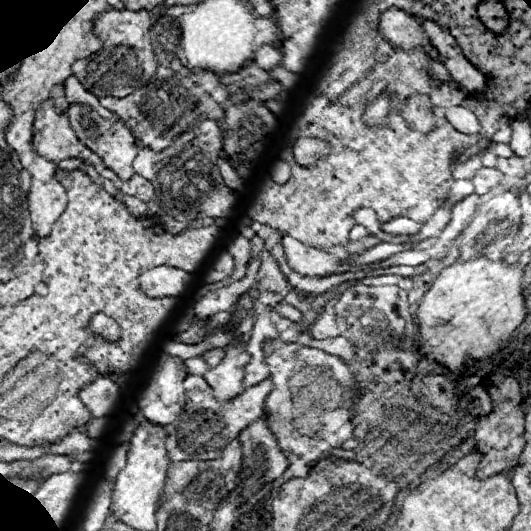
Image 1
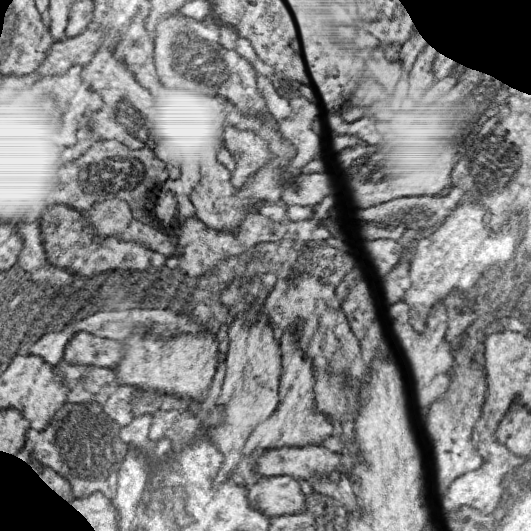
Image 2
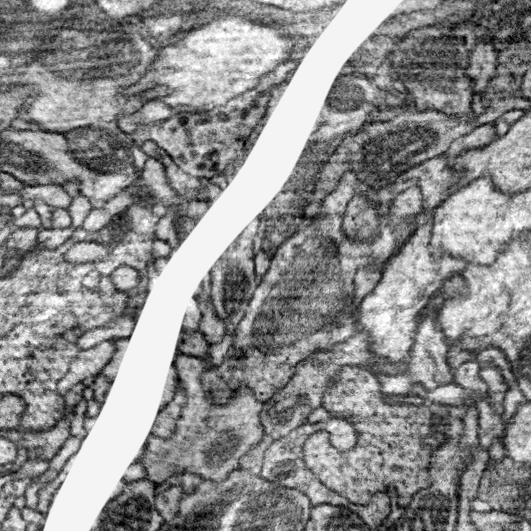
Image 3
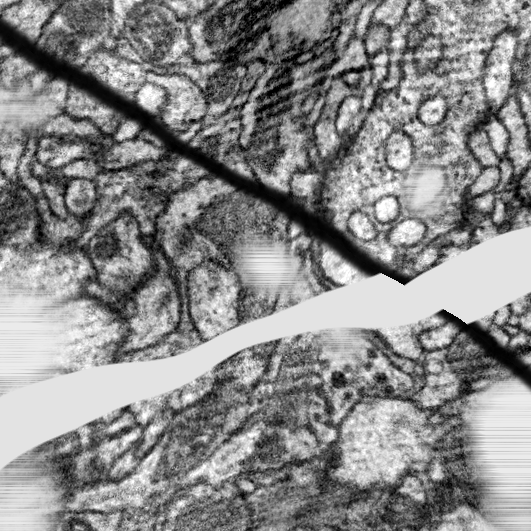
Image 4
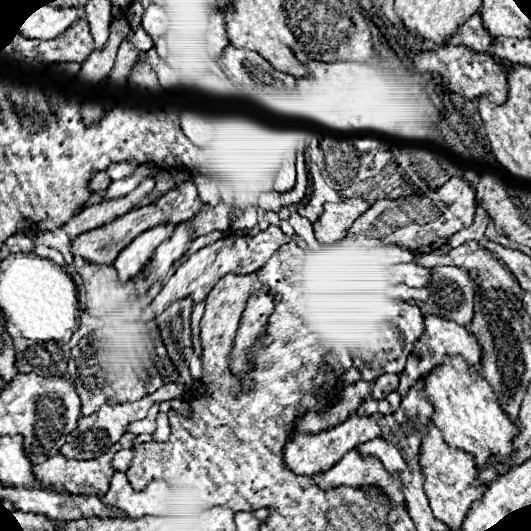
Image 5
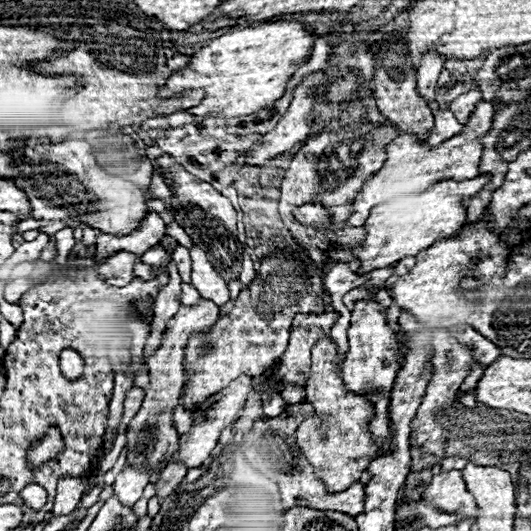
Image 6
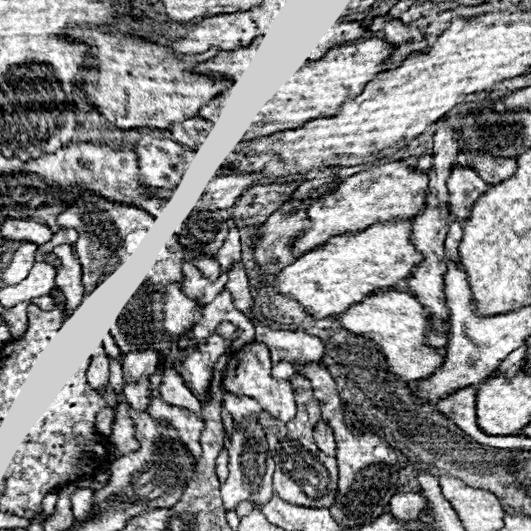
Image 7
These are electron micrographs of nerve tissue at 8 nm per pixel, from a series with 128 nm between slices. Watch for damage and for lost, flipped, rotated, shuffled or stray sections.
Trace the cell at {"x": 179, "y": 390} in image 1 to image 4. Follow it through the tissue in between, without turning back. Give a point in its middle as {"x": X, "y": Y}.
{"x": 120, "y": 257}

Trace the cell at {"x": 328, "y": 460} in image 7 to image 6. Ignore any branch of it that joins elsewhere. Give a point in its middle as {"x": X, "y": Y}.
{"x": 272, "y": 446}

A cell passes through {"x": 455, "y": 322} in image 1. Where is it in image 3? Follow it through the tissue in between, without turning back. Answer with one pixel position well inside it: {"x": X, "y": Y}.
{"x": 218, "y": 61}

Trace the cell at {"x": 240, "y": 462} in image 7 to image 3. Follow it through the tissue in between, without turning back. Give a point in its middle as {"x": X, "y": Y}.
{"x": 235, "y": 516}

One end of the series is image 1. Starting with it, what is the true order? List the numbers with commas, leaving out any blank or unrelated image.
1, 5, 4, 3, 6, 2, 7

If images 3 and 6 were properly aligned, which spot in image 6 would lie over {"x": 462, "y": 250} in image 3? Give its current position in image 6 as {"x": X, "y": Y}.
{"x": 426, "y": 228}

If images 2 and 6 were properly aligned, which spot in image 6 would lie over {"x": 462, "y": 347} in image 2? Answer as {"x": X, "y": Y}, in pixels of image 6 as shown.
{"x": 203, "y": 49}

